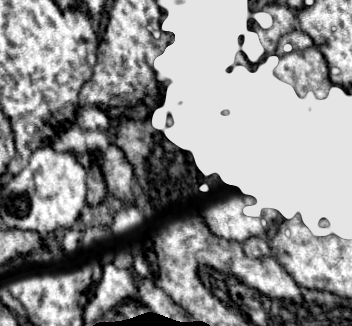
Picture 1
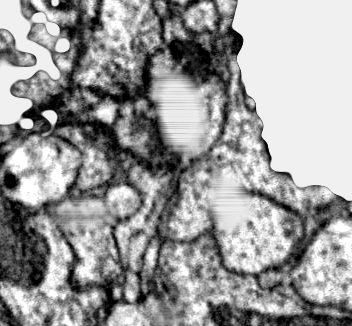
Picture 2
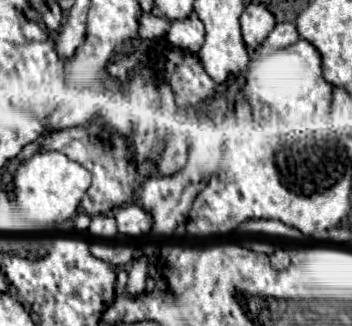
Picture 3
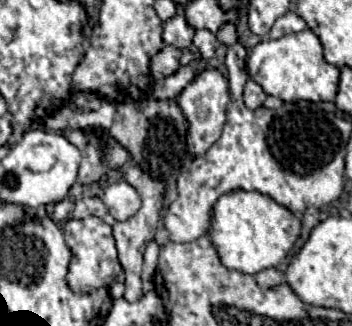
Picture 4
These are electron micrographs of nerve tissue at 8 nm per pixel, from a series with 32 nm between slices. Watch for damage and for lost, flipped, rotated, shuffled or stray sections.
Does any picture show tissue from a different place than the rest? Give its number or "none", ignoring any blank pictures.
none

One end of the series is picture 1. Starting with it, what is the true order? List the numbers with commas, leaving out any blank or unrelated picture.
1, 4, 2, 3

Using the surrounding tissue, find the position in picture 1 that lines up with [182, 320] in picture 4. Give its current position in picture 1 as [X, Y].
[170, 284]

